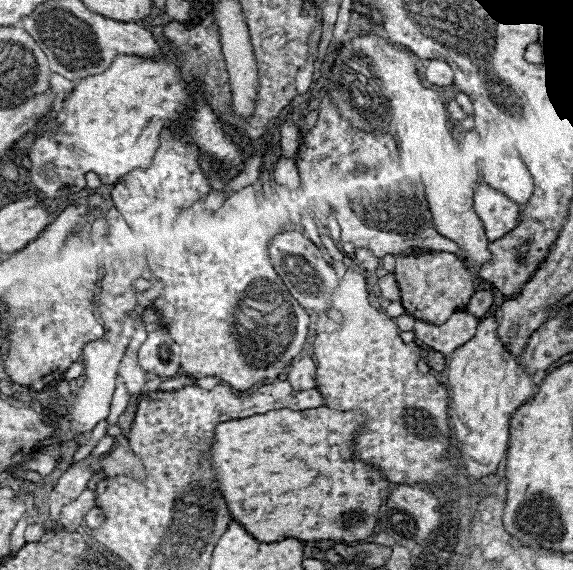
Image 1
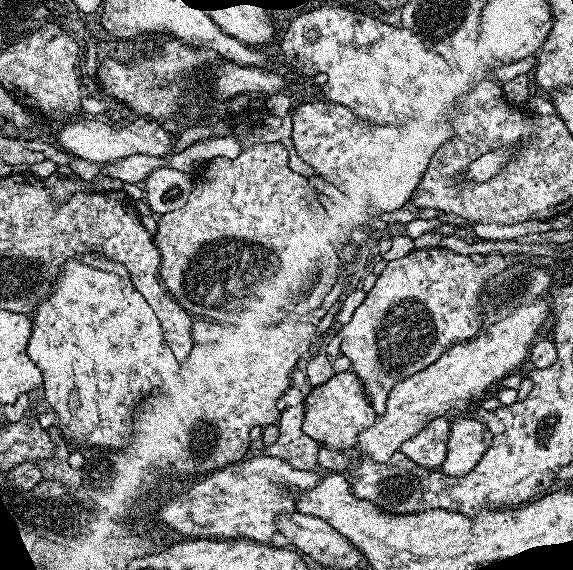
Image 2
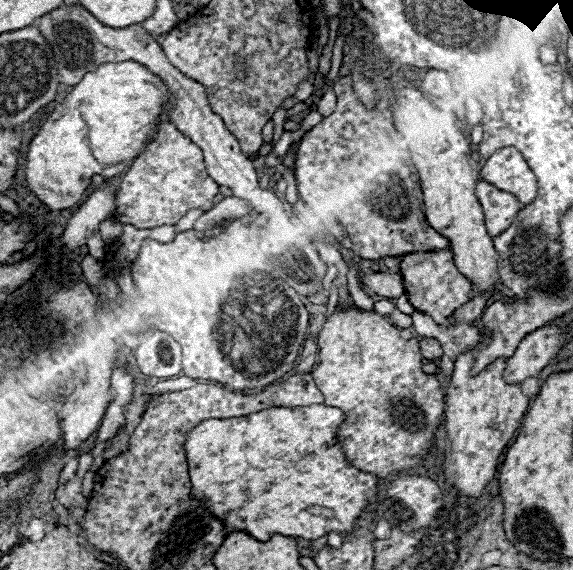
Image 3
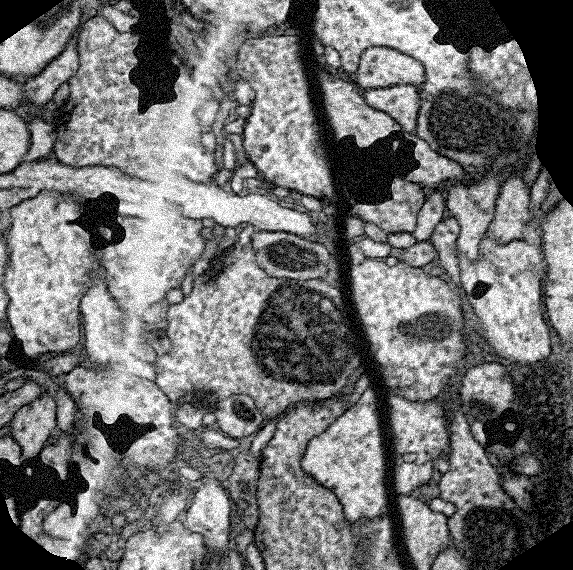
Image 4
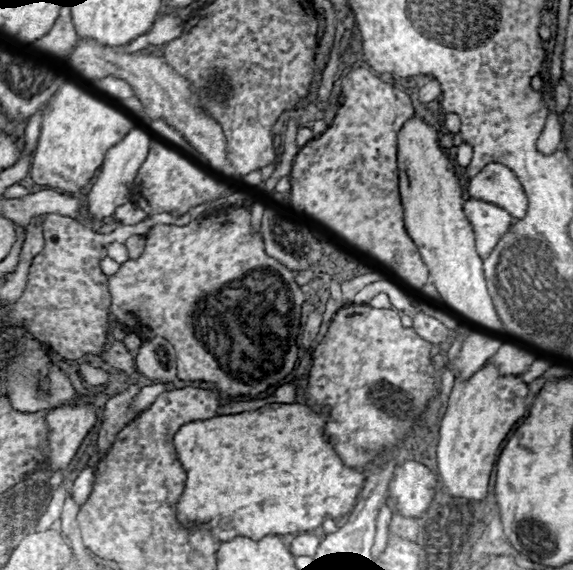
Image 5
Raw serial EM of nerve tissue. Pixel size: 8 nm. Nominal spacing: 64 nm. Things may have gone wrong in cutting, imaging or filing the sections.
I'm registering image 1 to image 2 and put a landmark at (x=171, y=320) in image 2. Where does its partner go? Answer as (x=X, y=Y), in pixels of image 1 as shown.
(x=283, y=398)

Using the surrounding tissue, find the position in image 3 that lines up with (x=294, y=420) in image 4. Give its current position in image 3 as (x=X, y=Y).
(x=201, y=394)

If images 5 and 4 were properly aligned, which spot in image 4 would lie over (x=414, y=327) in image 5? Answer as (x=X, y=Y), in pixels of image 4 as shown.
(x=402, y=261)

